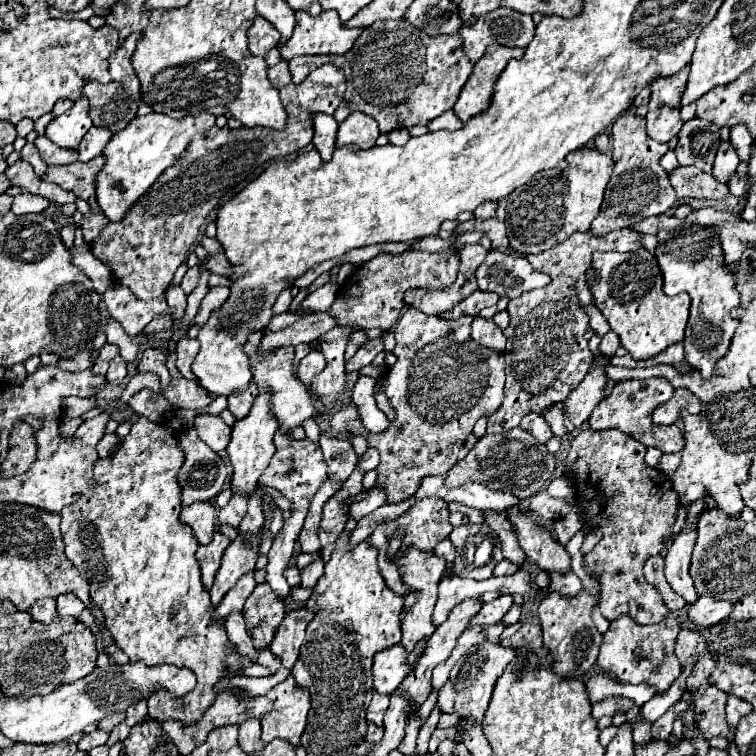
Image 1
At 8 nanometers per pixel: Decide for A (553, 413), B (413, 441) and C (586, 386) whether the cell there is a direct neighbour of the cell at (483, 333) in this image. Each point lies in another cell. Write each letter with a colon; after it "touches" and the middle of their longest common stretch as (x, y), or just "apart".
A: apart
B: touches (478, 343)
C: apart

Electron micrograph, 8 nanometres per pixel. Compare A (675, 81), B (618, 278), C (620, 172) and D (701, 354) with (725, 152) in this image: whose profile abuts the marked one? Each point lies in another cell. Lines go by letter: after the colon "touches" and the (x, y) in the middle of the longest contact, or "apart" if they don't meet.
A: apart
B: apart
C: apart
D: apart

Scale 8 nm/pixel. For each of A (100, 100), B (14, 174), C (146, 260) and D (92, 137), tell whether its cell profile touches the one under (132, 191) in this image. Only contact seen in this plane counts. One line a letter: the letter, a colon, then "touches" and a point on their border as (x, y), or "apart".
A: touches (125, 126)
B: apart
C: touches (162, 172)
D: touches (106, 144)

